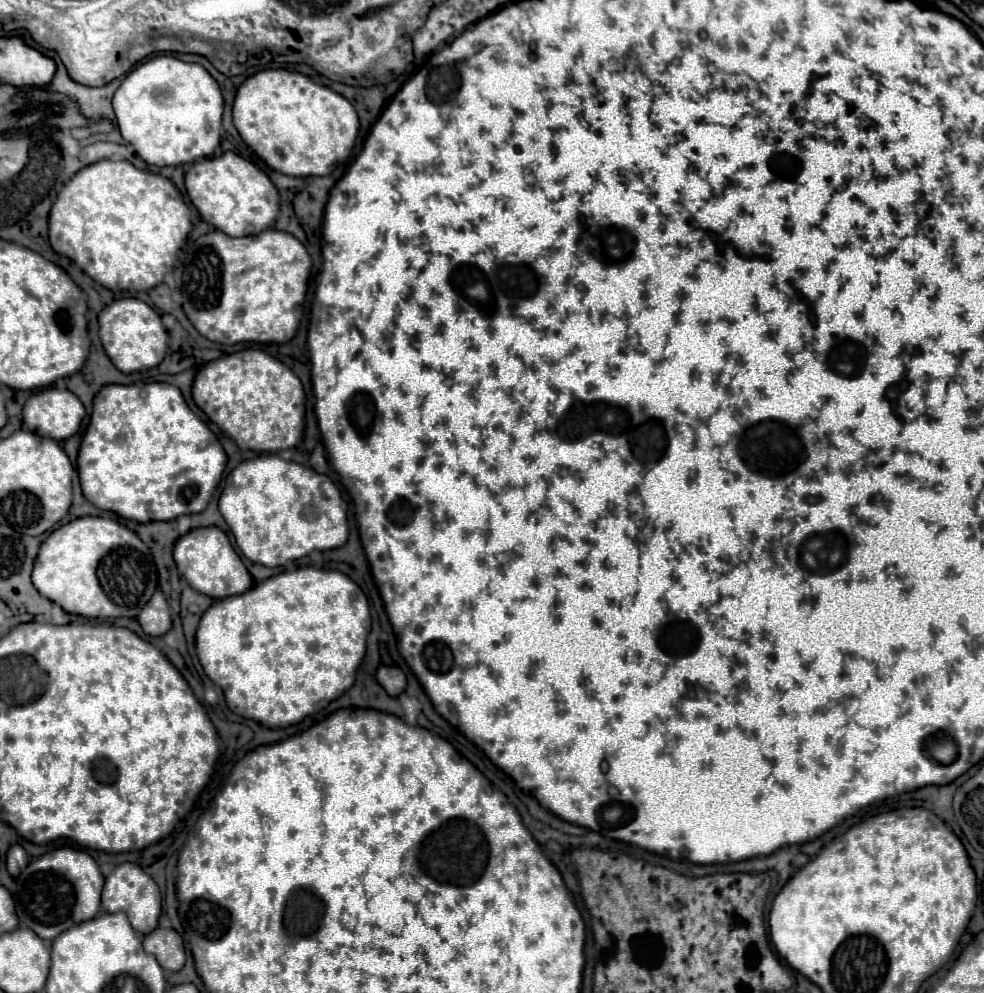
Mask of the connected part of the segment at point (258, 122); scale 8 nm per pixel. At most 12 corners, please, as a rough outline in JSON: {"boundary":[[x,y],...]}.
{"boundary":[[250,76],[234,126],[272,170],[326,176],[358,136],[338,92]]}

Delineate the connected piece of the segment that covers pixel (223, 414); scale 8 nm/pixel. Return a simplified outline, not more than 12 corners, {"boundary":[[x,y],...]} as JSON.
{"boundary":[[262,350],[210,362],[194,402],[240,448],[304,432],[298,376]]}

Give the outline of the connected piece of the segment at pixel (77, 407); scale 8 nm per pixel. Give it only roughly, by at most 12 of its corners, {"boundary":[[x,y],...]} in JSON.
{"boundary":[[50,388],[26,400],[24,426],[62,442],[78,432],[82,402]]}

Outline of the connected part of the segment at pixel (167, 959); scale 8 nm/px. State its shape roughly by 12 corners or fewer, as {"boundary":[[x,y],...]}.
{"boundary":[[156,928],[144,950],[164,970],[186,962],[184,942],[172,928]]}

